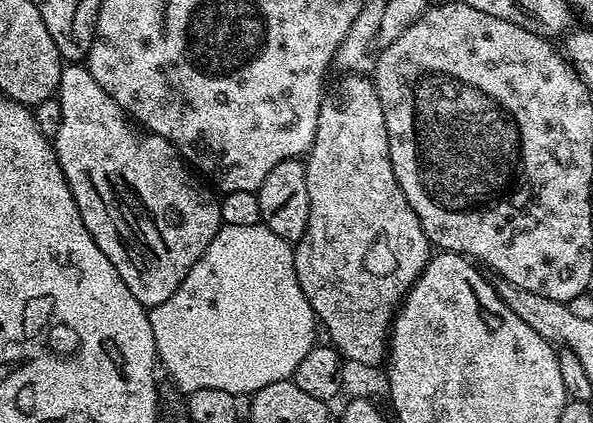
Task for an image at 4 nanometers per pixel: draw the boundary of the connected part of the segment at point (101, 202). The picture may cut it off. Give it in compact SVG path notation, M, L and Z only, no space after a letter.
M78 62L67 63L60 74L56 99L62 107L62 121L56 137L58 161L64 178L72 190L72 198L76 198L76 206L80 210L80 218L84 218L84 226L88 230L88 234L92 234L96 246L100 246L100 250L108 258L108 262L112 262L112 266L116 266L116 274L126 283L128 290L132 290L132 294L136 294L136 298L143 306L153 306L172 298L172 294L178 289L180 282L184 282L188 270L192 270L192 266L196 266L200 254L204 254L204 250L208 250L208 242L212 242L212 238L216 238L219 228L223 225L219 197L213 196L215 193L191 171L186 161L178 155L176 149L167 140L131 123L124 109L98 85L96 78L92 78L89 67Z

